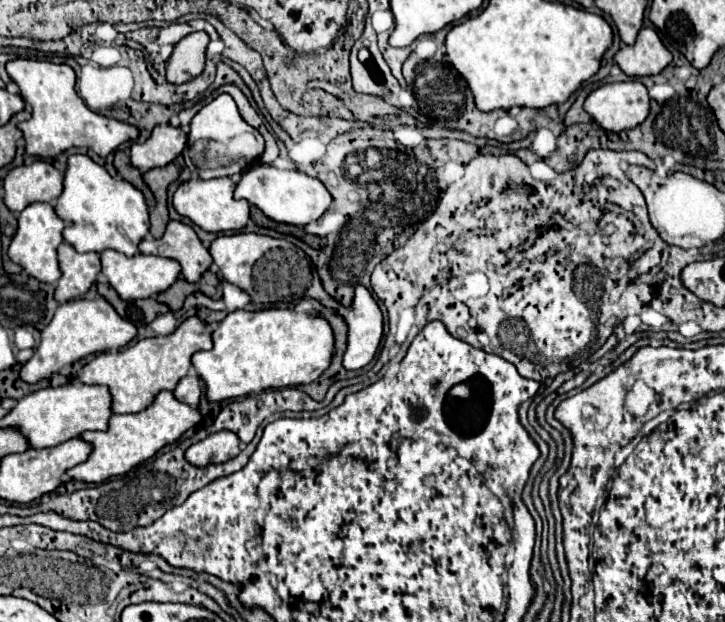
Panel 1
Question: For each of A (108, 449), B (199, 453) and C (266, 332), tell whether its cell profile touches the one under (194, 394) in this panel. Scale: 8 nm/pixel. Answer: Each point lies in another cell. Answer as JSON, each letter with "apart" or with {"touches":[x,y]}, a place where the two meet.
{"A":{"touches":[182,401]},"B":"apart","C":{"touches":[199,379]}}

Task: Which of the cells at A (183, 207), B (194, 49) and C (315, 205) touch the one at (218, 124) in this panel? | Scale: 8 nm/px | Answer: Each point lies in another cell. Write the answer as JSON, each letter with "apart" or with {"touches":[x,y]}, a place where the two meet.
{"A":{"touches":[213,177]},"B":"apart","C":{"touches":[242,172]}}

